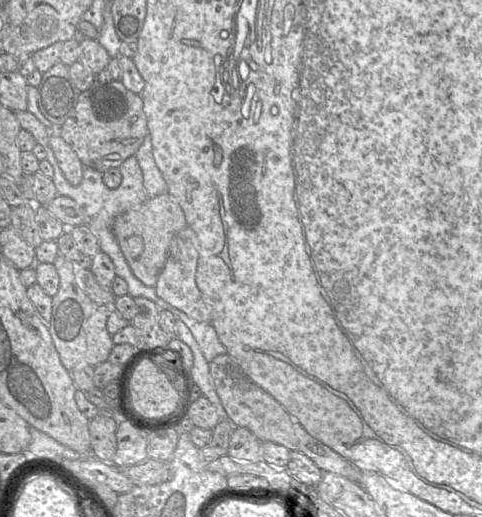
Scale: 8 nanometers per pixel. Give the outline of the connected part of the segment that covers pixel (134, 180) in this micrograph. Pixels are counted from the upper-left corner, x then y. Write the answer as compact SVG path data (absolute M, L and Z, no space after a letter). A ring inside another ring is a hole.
M135 156L128 157L118 168L122 175L122 181L120 185L116 188L107 187L102 180L102 172L97 171L92 167L84 167L83 176L81 182L72 186L63 173L57 166L57 164L52 164L55 169L55 174L51 174L51 179L53 180L58 194L61 196L66 196L72 198L77 204L79 204L89 216L89 221L87 225L92 233L98 239L101 252L107 254L114 266L115 272L118 277L123 278L128 285L128 294L133 298L144 297L148 300L156 303L161 310L168 310L172 312L172 308L177 309L161 299L153 287L146 286L139 279L137 279L132 273L129 265L127 264L124 255L120 249L117 238L114 234L113 224L115 219L122 213L135 209L145 203L149 197L145 191L143 185L143 175L138 160Z

